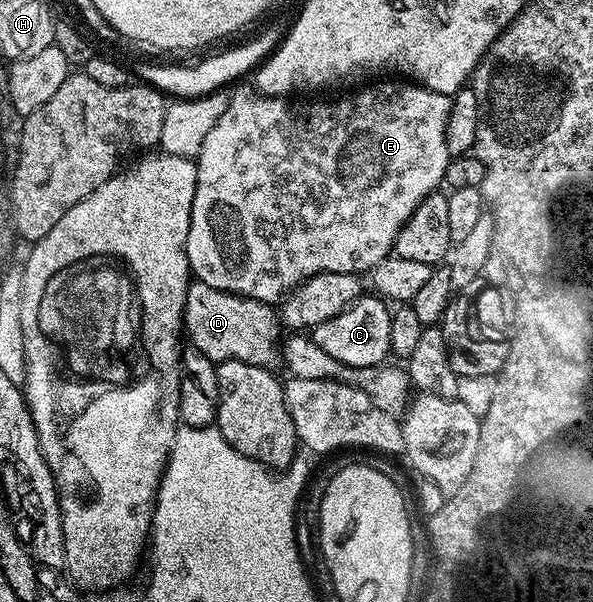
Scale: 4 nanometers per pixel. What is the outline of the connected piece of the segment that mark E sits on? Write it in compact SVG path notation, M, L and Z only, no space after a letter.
M413 81L394 82L398 83L374 83L371 87L362 87L339 99L318 97L315 98L318 99L315 103L297 103L297 98L294 97L264 95L254 89L238 91L234 96L231 94L220 121L216 121L216 125L208 129L204 145L200 145L200 153L196 157L196 193L190 210L190 228L186 242L186 256L193 278L214 289L274 305L313 275L325 271L366 273L381 259L387 258L393 252L396 237L408 217L412 217L419 205L443 186L452 158L448 153L446 140L451 96L436 93Z

